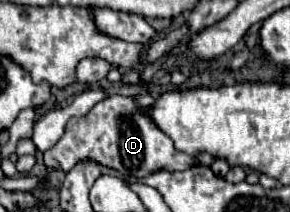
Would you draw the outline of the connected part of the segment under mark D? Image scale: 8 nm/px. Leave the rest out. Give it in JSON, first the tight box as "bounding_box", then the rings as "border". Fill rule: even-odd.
{"bounding_box":[45,96,195,176],"border":[[[109,96],[95,104],[87,116],[71,118],[63,138],[45,152],[45,166],[69,172],[81,160],[97,160],[103,166],[119,170],[123,176],[149,176],[159,170],[187,170],[195,160],[175,150],[171,138],[163,134],[153,120],[139,110],[131,96]]]}

